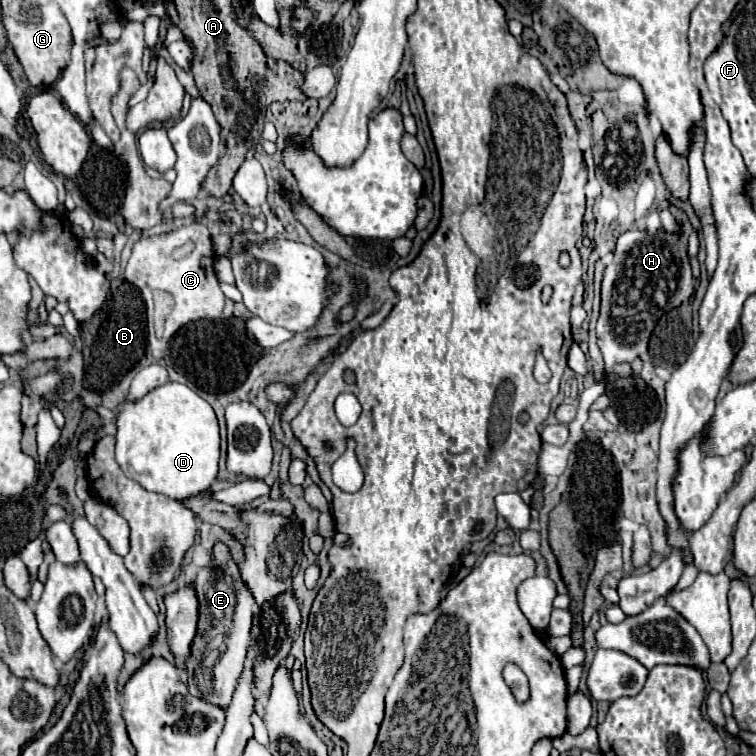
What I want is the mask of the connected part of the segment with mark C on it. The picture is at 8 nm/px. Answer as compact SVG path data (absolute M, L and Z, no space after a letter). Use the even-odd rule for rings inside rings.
M194 222L190 226L174 228L172 232L166 232L166 234L140 238L134 244L132 258L128 260L126 280L130 284L134 284L136 288L166 290L174 296L176 304L174 304L174 310L166 318L166 330L164 330L162 342L168 342L176 334L176 330L180 330L188 322L196 322L196 320L214 322L214 320L222 318L226 296L222 294L216 272L214 272L214 248L212 248L210 232L200 222ZM192 238L194 238L194 244L196 244L196 252L190 252L182 260L174 260L170 252L176 246L182 246L186 240L192 240Z

